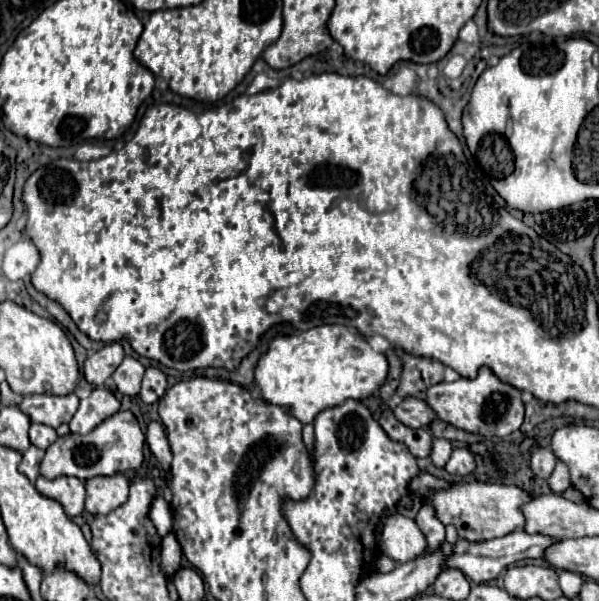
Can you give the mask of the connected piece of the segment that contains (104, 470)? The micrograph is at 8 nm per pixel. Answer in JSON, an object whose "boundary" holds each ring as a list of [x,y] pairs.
{"boundary":[[[118,411],[106,421],[102,421],[88,435],[68,433],[64,437],[58,437],[44,453],[44,459],[40,463],[40,475],[46,479],[68,475],[68,477],[78,477],[80,481],[86,481],[98,475],[134,471],[144,461],[142,447],[144,447],[144,433],[140,431],[136,417],[130,411]]]}

